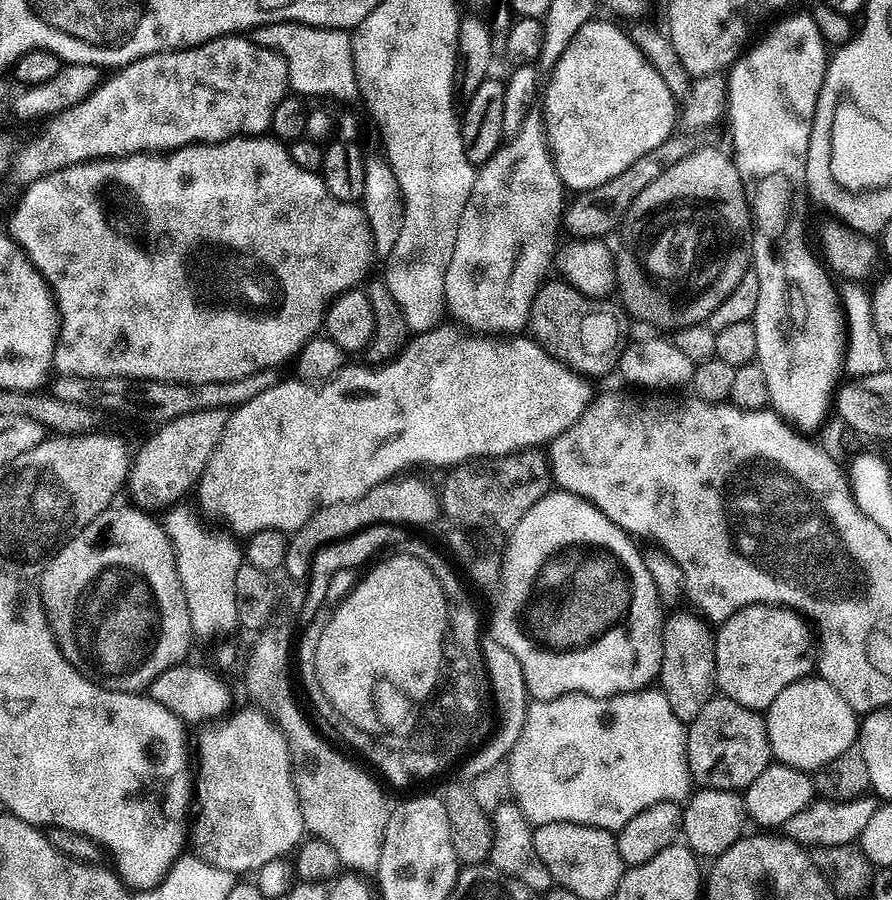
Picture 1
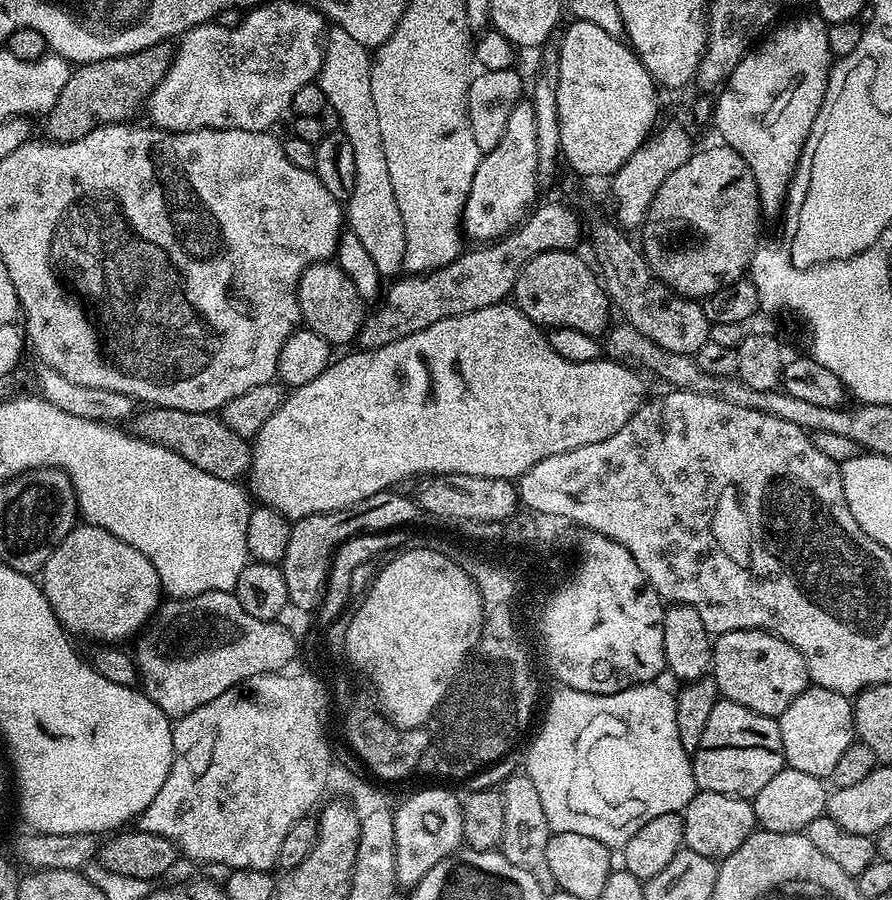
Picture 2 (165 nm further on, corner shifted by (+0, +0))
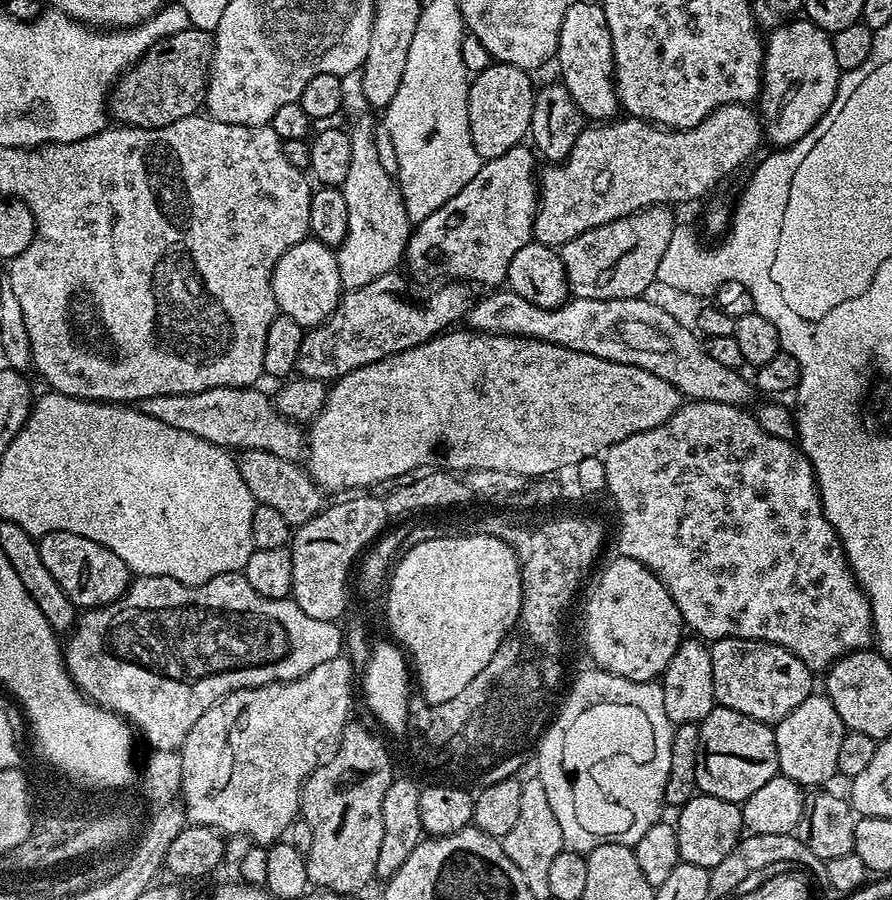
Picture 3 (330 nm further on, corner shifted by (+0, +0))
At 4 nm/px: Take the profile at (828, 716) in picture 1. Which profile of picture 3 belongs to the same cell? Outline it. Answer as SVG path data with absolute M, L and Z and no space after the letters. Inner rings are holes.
M813 694L807 696L805 700L802 701L798 706L794 706L794 710L790 710L790 714L786 714L778 723L775 725L774 731L776 733L776 749L778 750L778 762L780 763L779 775L790 778L798 785L809 786L808 784L820 784L816 786L824 786L831 776L835 777L837 775L836 767L838 766L838 749L842 747L842 738L846 731L842 718L838 714L838 710L834 710L834 706L830 701L828 701L827 695L824 694Z

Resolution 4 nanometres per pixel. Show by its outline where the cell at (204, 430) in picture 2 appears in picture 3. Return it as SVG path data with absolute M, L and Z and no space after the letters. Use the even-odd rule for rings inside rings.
M262 450L241 451L237 457L239 473L249 487L257 504L272 506L293 527L299 527L314 515L319 515L326 504L326 496L309 473L295 461L279 458Z

